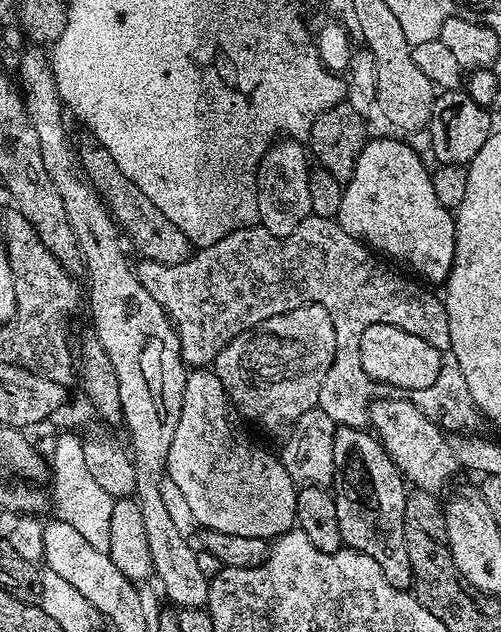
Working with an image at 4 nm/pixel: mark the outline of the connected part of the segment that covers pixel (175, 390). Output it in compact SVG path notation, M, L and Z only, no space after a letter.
M30 47L34 49L26 49L22 53L22 58L18 61L18 77L20 82L20 89L22 100L26 102L26 110L28 111L28 119L32 119L32 127L36 127L36 139L40 139L40 155L44 155L44 167L48 171L49 178L52 179L53 186L56 187L56 192L60 194L60 200L64 203L64 211L68 215L68 225L72 227L72 235L76 235L76 243L80 247L80 255L82 256L82 267L84 270L84 297L90 300L90 321L94 324L93 336L104 347L104 351L108 355L108 359L112 363L112 371L116 375L116 387L120 393L120 407L122 408L122 425L124 429L130 432L130 445L128 444L128 452L134 462L134 471L136 477L136 487L134 488L134 497L140 507L140 516L144 518L144 532L148 535L148 551L152 551L152 567L154 568L153 576L158 577L158 581L162 584L162 589L166 592L168 600L174 604L178 609L187 609L188 607L196 607L197 609L203 608L208 599L208 591L210 590L210 583L201 570L200 563L198 562L198 554L195 546L187 539L187 536L182 535L180 531L172 525L171 516L167 514L167 508L164 507L163 500L160 499L157 481L160 474L165 470L166 460L168 459L168 447L172 447L172 435L176 435L176 423L180 419L180 411L182 410L182 396L184 395L184 387L186 386L186 375L188 372L187 366L182 360L182 352L179 349L178 337L174 333L173 326L170 324L170 318L166 316L166 312L160 307L160 303L156 303L156 299L152 299L152 295L148 295L148 291L140 283L137 272L132 268L132 261L126 258L126 253L122 250L124 247L123 238L120 236L120 230L114 223L114 218L106 210L106 205L103 204L98 198L98 193L84 180L83 174L80 172L80 167L76 162L76 153L72 148L72 137L66 134L66 125L62 122L62 113L64 114L64 106L60 95L56 91L56 81L52 75L52 67L50 66L49 56L45 52L41 53L41 48Z

